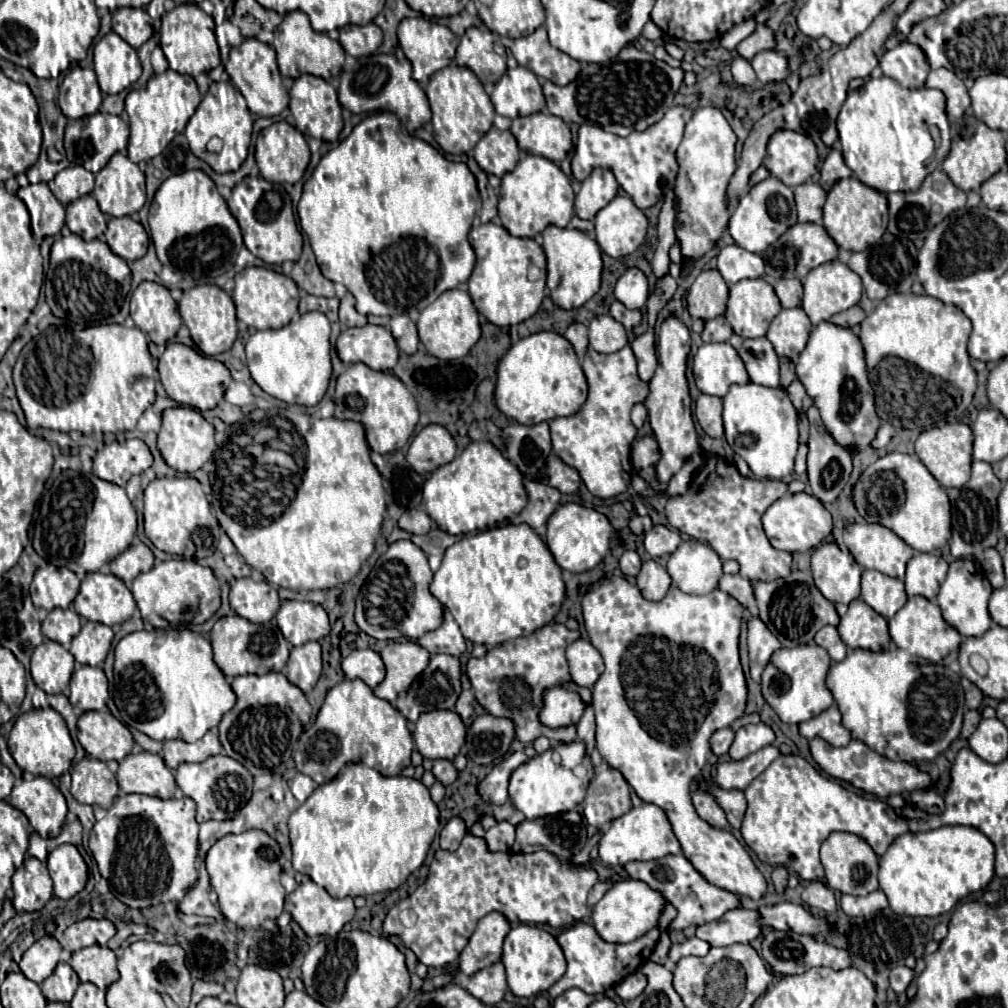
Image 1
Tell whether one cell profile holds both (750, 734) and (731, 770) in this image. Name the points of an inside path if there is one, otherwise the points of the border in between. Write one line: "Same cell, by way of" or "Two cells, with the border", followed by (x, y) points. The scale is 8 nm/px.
Two cells, with the border (732, 760), (745, 759), (745, 757), (751, 756), (751, 753), (756, 753), (759, 749), (763, 749), (763, 747), (775, 744)

